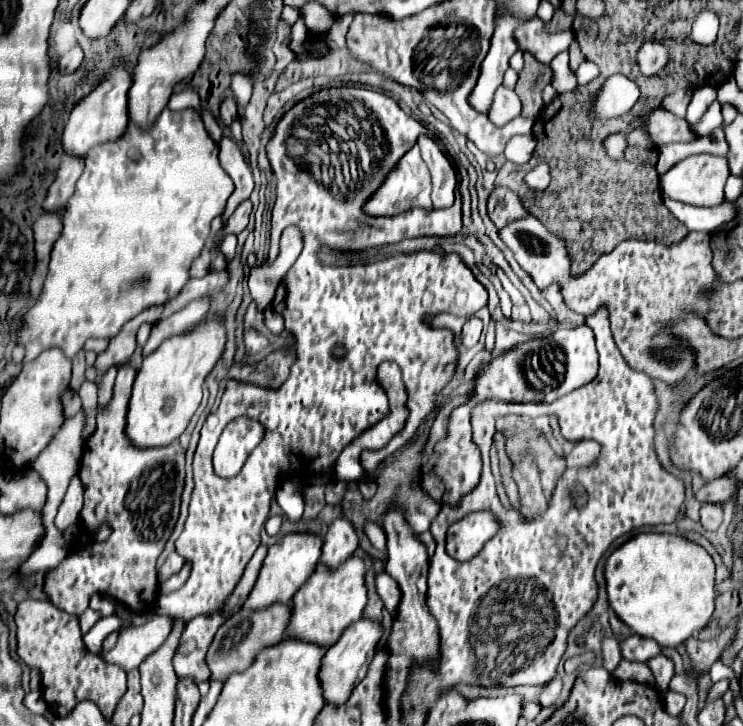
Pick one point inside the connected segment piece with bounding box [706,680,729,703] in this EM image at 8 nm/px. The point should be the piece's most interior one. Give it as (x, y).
(718, 689)

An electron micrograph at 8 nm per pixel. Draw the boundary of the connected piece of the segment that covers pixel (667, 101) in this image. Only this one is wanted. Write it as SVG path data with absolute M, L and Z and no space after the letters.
M683 90L666 95L662 101L661 107L678 116L685 116L688 104L691 100L692 92Z

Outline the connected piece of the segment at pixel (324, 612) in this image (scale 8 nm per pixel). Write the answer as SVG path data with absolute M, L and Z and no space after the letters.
M354 555L336 569L324 569L324 565L318 565L312 577L292 597L292 617L286 627L286 637L316 643L324 649L334 645L342 631L362 617L362 609L366 605L364 571L362 559Z

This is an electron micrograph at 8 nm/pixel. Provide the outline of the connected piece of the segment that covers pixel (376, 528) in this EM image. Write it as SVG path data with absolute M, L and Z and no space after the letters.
M366 521L364 524L364 532L368 535L370 543L372 543L378 551L384 551L384 549L386 549L386 535L384 535L384 531L382 531L380 525Z

